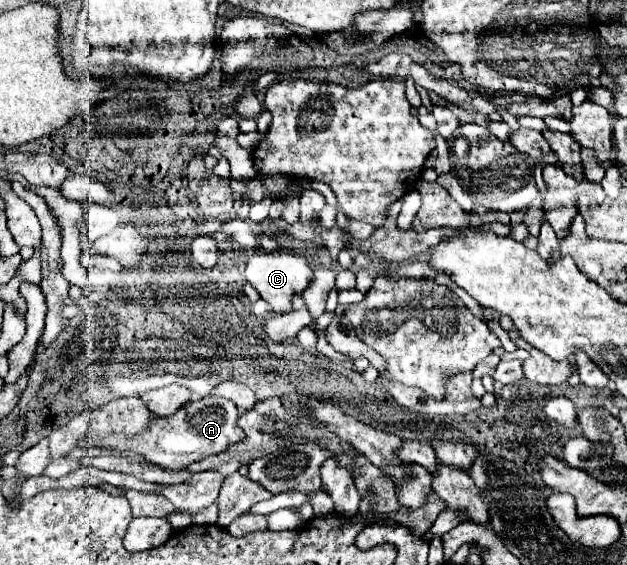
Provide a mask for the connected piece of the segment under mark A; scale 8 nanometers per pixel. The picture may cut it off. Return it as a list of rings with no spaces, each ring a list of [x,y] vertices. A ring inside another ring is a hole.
[[[204,397],[200,401],[186,403],[170,419],[156,419],[148,431],[144,431],[142,435],[136,435],[134,439],[120,437],[120,449],[132,449],[164,471],[178,471],[178,467],[184,469],[192,461],[218,455],[226,451],[230,445],[244,439],[246,439],[246,433],[238,425],[234,403],[226,399],[218,399],[218,397]]]

